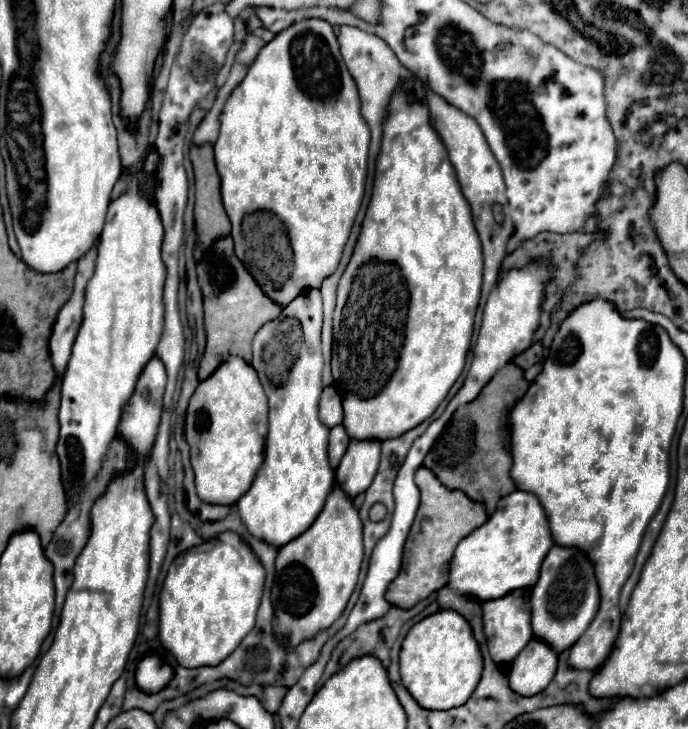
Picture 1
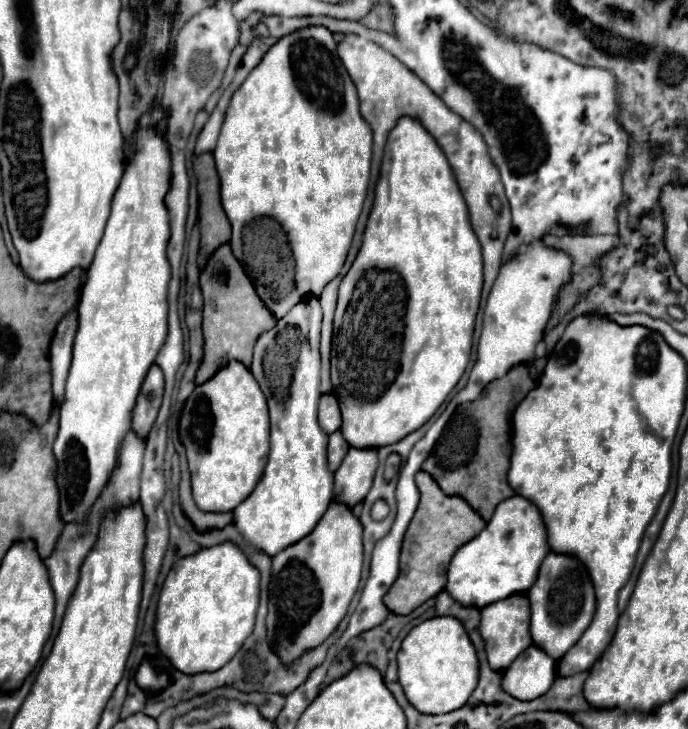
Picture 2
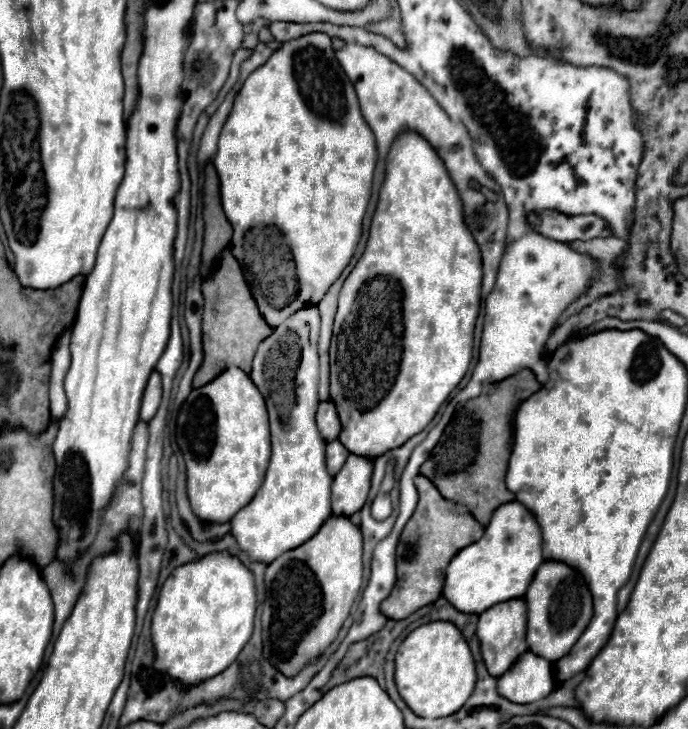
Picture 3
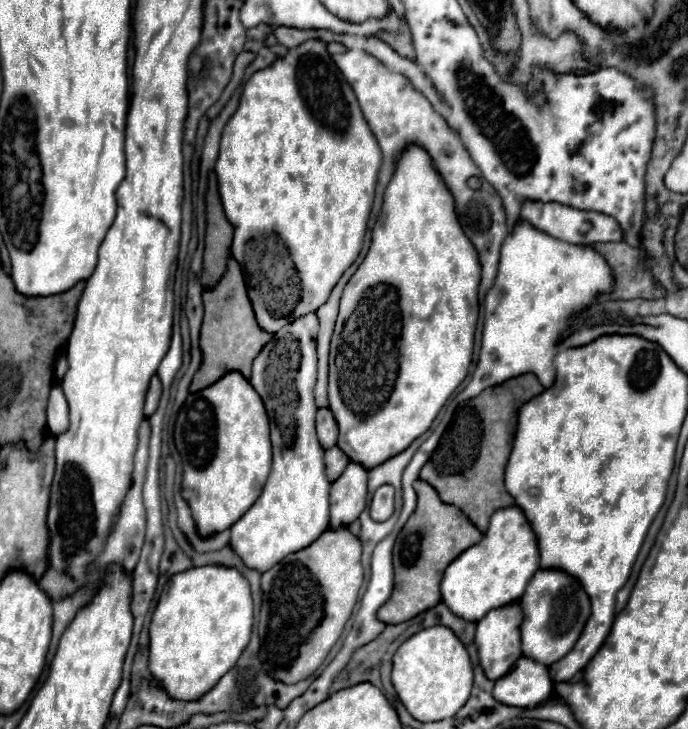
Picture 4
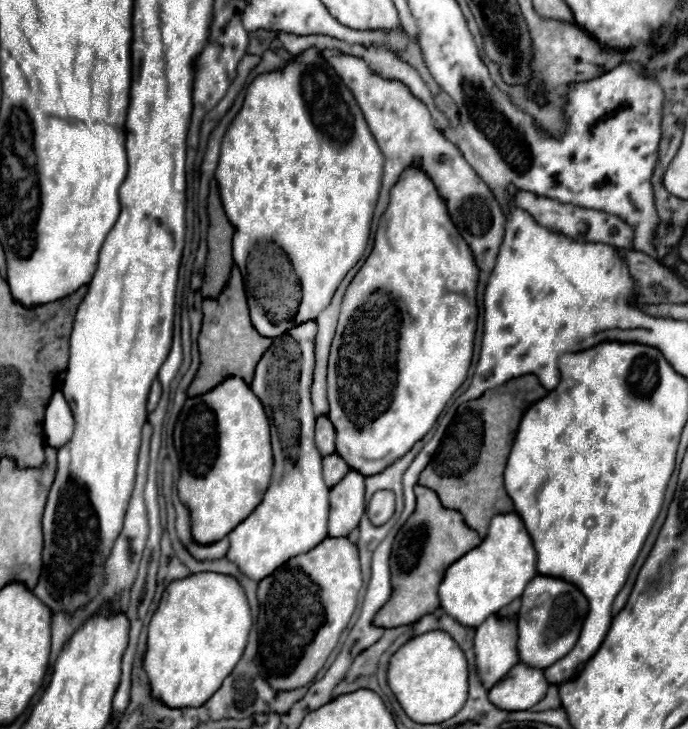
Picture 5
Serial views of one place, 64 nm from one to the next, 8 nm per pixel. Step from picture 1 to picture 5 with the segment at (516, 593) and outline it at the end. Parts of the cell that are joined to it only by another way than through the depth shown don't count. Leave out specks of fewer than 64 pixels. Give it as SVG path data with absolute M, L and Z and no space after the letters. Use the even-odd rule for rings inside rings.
M488 616L474 636L476 670L482 676L486 688L492 688L504 678L514 664L518 664L518 616L500 618Z

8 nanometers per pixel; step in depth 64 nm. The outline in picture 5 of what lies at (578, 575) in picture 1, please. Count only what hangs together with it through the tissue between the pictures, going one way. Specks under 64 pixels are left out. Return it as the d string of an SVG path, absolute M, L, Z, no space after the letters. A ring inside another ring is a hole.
M536 574L522 594L522 606L518 612L518 654L520 662L532 668L548 668L556 660L564 658L576 644L584 618L588 614L586 596L562 578Z

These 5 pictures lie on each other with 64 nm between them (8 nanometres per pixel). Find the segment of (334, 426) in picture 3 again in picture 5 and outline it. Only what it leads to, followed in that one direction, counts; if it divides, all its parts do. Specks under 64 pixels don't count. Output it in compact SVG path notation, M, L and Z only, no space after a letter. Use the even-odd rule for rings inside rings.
M326 414L318 416L316 418L316 444L322 456L328 456L330 452L334 452L334 440L336 440L336 430L330 418Z

